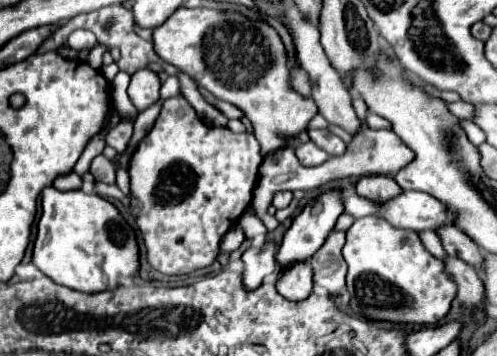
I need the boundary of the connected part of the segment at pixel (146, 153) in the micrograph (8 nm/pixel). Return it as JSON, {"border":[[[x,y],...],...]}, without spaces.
{"border":[[[183,96],[167,98],[153,130],[143,138],[129,164],[131,204],[135,206],[135,218],[139,216],[137,224],[147,248],[149,264],[167,276],[189,274],[209,266],[217,258],[221,236],[251,204],[261,162],[259,142],[253,134],[235,134],[229,128],[211,128],[199,120],[197,112],[189,106],[189,102],[185,102]]]}

